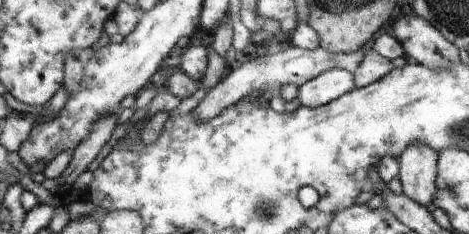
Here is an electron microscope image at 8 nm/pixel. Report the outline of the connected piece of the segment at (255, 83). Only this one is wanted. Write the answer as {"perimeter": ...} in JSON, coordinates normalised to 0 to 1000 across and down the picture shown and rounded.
{"perimeter":[[[618,188],[614,209],[601,214],[601,222],[586,235],[567,239],[567,248],[554,248],[554,256],[537,252],[529,256],[529,265],[497,274],[469,342],[469,359],[446,385],[407,474],[409,496],[422,521],[443,521],[450,504],[469,496],[488,453],[512,436],[533,393],[567,385],[580,359],[597,359],[597,368],[629,359],[638,372],[699,295],[733,295],[742,308],[755,308],[763,291],[763,274],[772,265],[772,248],[776,248],[776,231],[785,222],[785,209],[783,201],[780,214],[763,214],[755,231],[708,231],[708,222],[699,222],[682,197],[670,214],[657,214]]]}

